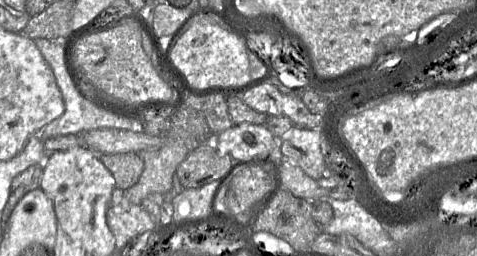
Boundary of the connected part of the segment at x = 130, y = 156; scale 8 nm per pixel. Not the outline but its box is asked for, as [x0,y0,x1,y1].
[99,153,144,191]

